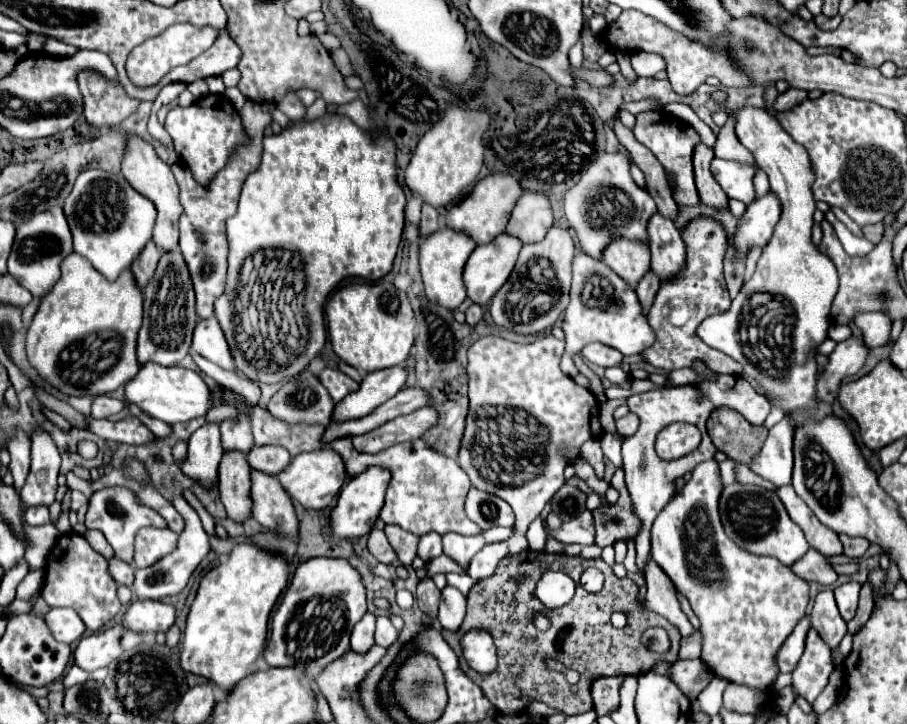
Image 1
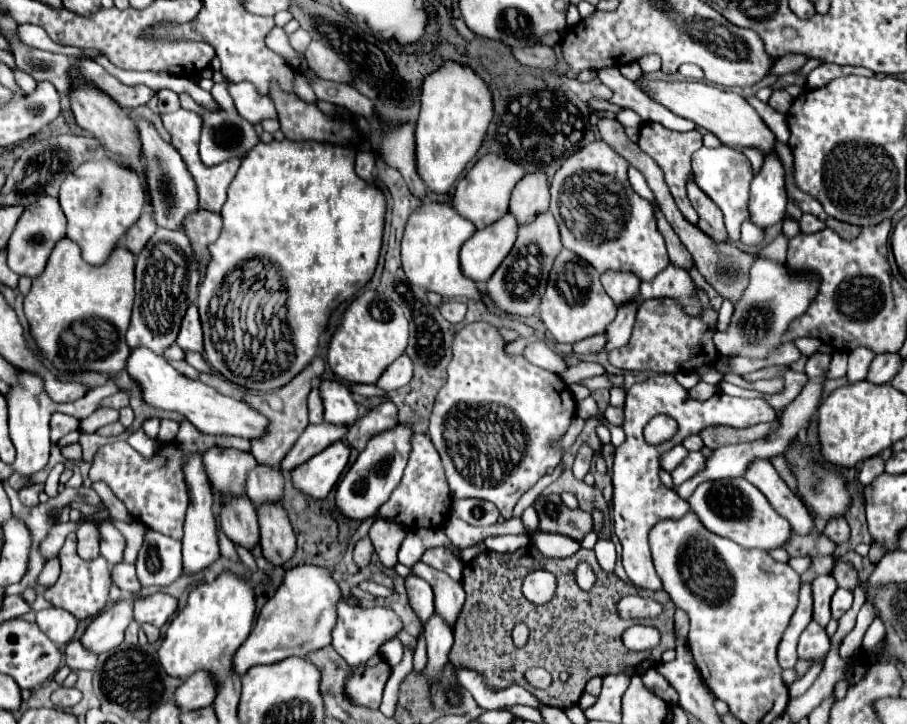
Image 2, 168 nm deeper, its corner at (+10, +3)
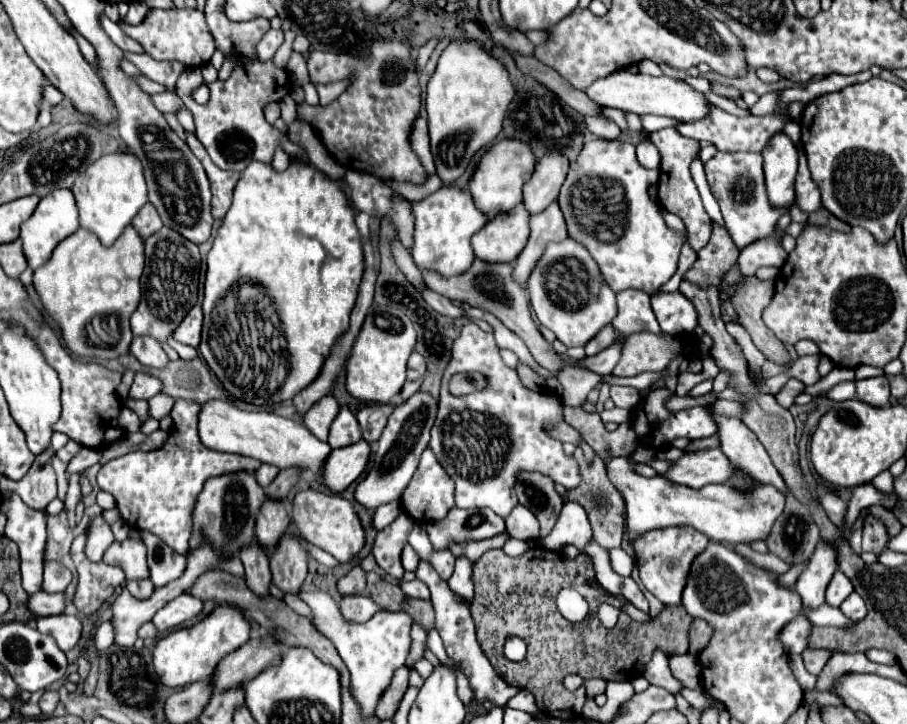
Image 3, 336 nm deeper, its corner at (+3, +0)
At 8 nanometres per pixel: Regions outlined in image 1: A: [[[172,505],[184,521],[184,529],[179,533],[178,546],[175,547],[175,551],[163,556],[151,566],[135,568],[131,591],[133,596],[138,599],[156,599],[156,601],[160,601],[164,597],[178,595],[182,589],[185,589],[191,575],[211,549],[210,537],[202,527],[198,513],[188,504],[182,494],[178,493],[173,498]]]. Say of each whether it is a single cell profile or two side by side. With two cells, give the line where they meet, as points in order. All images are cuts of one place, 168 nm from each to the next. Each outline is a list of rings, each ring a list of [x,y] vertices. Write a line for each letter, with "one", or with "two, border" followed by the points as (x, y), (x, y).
A: one

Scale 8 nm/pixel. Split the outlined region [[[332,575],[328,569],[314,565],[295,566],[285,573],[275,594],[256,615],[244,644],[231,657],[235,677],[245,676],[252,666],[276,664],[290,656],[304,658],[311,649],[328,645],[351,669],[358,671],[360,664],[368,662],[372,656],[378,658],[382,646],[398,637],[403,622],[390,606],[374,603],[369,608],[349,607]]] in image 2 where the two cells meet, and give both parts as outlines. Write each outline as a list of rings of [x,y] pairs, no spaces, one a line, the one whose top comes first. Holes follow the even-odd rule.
[[[314,565],[295,566],[285,573],[275,594],[256,615],[244,644],[231,657],[231,671],[235,677],[245,676],[252,666],[276,664],[290,656],[304,658],[311,649],[331,645],[335,604],[343,600],[341,589],[332,575],[328,569]]]
[[[340,600],[335,604],[335,625],[331,629],[331,648],[338,652],[351,669],[358,671],[360,664],[368,662],[372,656],[378,658],[382,646],[398,637],[399,632],[403,630],[402,624],[400,617],[388,605],[374,603],[369,608],[349,607],[348,603]]]

